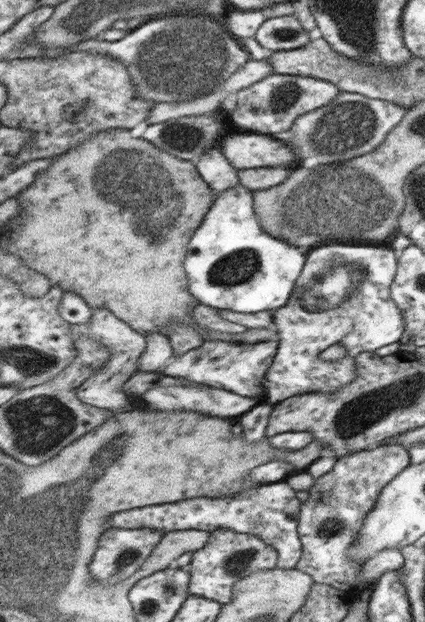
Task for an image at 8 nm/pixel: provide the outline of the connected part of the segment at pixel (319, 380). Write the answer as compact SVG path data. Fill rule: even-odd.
M336 243L312 249L308 253L308 267L304 267L304 275L300 275L300 287L296 288L296 297L291 297L284 307L279 307L273 315L272 326L279 336L278 353L275 355L274 365L267 373L266 397L263 401L270 405L256 405L246 415L238 417L242 424L244 435L248 441L260 441L266 433L266 421L275 405L296 394L320 392L333 394L345 388L352 381L358 379L355 358L360 353L376 353L382 347L390 346L400 341L405 333L404 313L391 295L391 283L399 271L400 254L389 243L378 247L368 243ZM338 344L346 350L346 358L338 361L324 361L318 357L324 350Z

